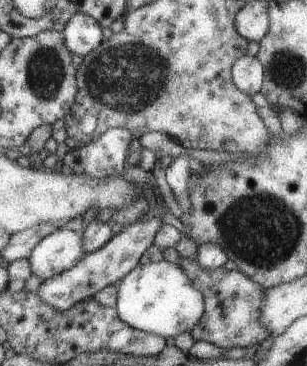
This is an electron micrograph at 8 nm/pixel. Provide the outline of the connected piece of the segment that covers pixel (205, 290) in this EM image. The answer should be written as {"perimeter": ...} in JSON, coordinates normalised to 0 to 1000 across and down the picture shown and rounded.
{"perimeter":[[[586,702],[577,724],[619,760],[622,779],[645,790],[668,825],[671,850],[655,872],[622,899],[619,915],[629,932],[664,932],[691,937],[726,956],[752,948],[814,948],[847,937],[883,915],[863,893],[840,885],[844,850],[853,842],[850,784],[801,749],[769,732],[730,738],[661,735],[632,705]]]}

